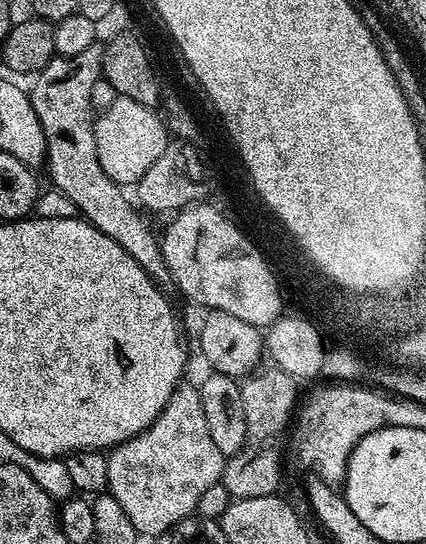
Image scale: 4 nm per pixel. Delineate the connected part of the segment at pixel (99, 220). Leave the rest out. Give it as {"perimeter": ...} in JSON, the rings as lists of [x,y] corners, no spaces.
{"perimeter":[[[97,42],[74,57],[56,55],[39,72],[37,79],[40,80],[36,88],[31,88],[30,94],[34,113],[38,113],[38,121],[42,121],[42,129],[46,133],[46,172],[52,178],[51,186],[68,197],[87,222],[106,233],[106,237],[118,241],[118,245],[122,245],[122,249],[126,249],[126,253],[146,269],[155,283],[168,285],[172,283],[172,274],[164,260],[160,239],[152,236],[143,219],[145,216],[137,210],[131,198],[128,200],[124,196],[125,188],[111,180],[98,161],[90,93],[94,89],[94,81],[102,77],[103,65],[104,47]]]}

